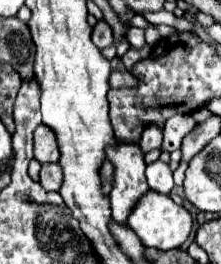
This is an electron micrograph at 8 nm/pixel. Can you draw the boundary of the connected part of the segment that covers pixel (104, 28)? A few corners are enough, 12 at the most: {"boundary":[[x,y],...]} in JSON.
{"boundary":[[98,19],[92,29],[92,41],[98,49],[114,43],[112,27]]}

